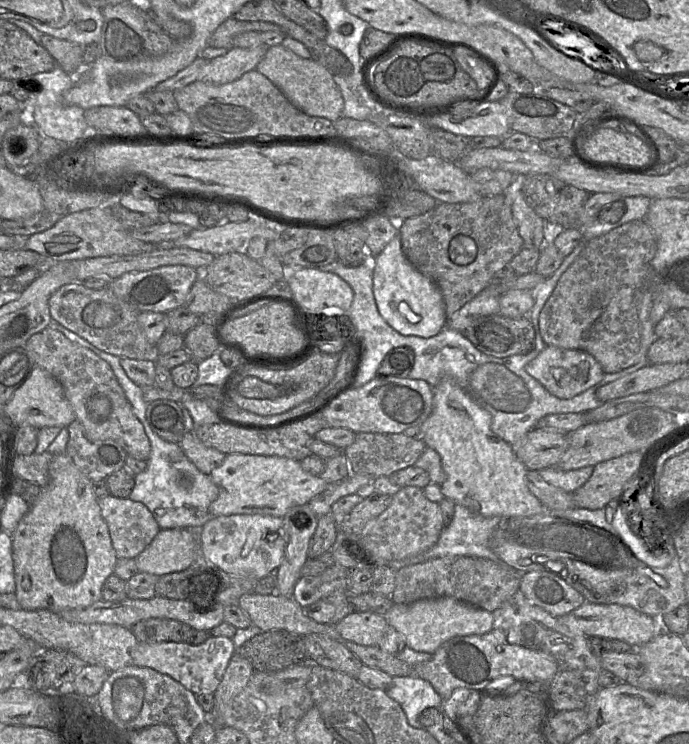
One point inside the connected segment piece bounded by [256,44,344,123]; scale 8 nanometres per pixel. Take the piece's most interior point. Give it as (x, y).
(309, 86)

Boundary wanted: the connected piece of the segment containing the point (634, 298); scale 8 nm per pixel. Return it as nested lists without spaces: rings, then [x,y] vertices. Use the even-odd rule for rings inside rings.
[[[644,219],[625,223],[589,240],[583,238],[583,250],[561,275],[540,311],[538,325],[545,344],[585,351],[599,362],[604,373],[634,365],[640,349],[638,303],[644,289],[650,286],[650,262],[656,250],[654,233]]]

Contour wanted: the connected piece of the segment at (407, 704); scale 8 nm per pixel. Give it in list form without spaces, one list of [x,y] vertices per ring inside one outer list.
[[[395,676],[386,693],[402,707],[408,723],[422,728],[419,716],[428,707],[441,708],[443,698],[427,680],[414,676]]]

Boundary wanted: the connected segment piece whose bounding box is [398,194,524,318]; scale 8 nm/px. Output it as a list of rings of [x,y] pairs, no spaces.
[[[503,194],[481,197],[467,203],[438,203],[422,215],[399,221],[398,233],[403,253],[409,262],[440,288],[447,318],[486,288],[494,274],[510,263],[524,247],[508,200]]]

